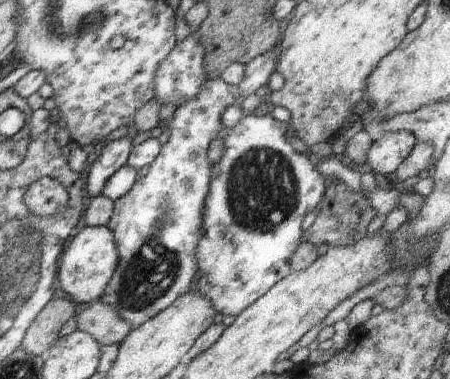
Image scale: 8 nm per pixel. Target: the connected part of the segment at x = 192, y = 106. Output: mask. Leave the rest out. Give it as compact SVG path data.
M220 77L209 79L195 98L187 100L175 110L173 118L161 118L162 125L171 133L169 140L161 146L161 151L150 165L147 176L138 177L131 191L114 202L113 216L106 226L113 232L119 263L100 302L111 306L119 314L119 318L125 320L132 329L142 326L166 310L177 298L191 291L193 278L198 272L195 248L203 233L203 204L211 179L210 144L225 127L221 121L222 114L229 106L241 106L242 100L243 96L239 94L237 86L227 84Z

